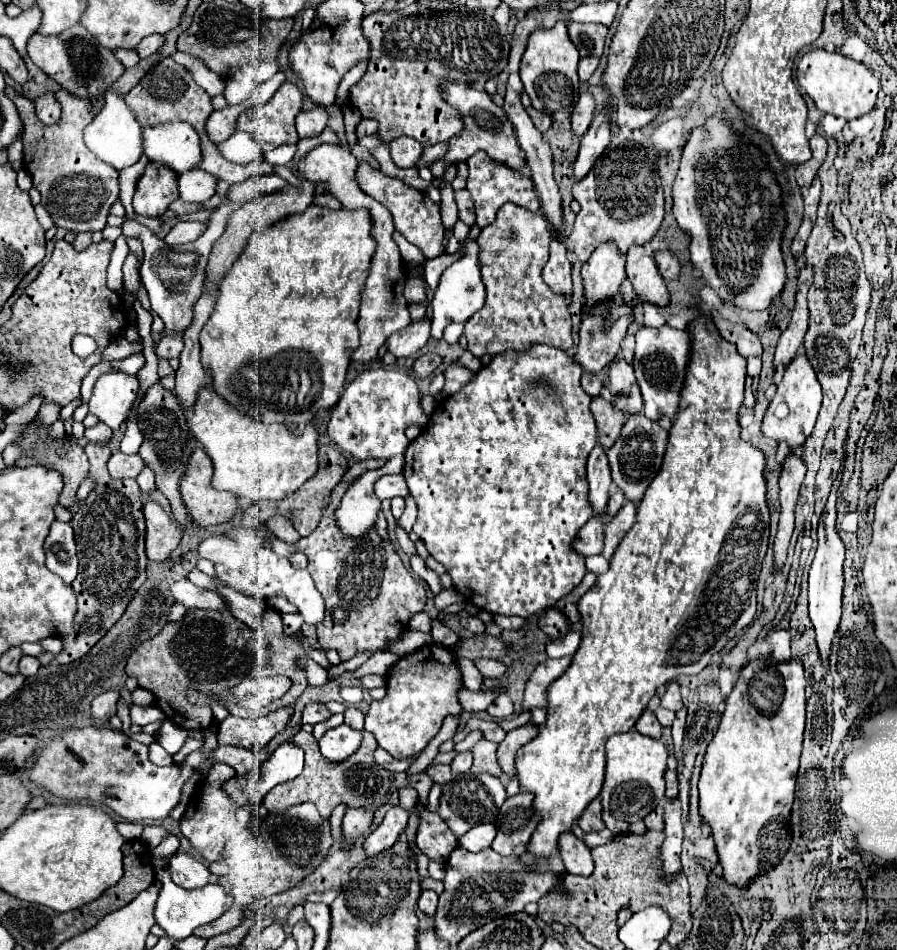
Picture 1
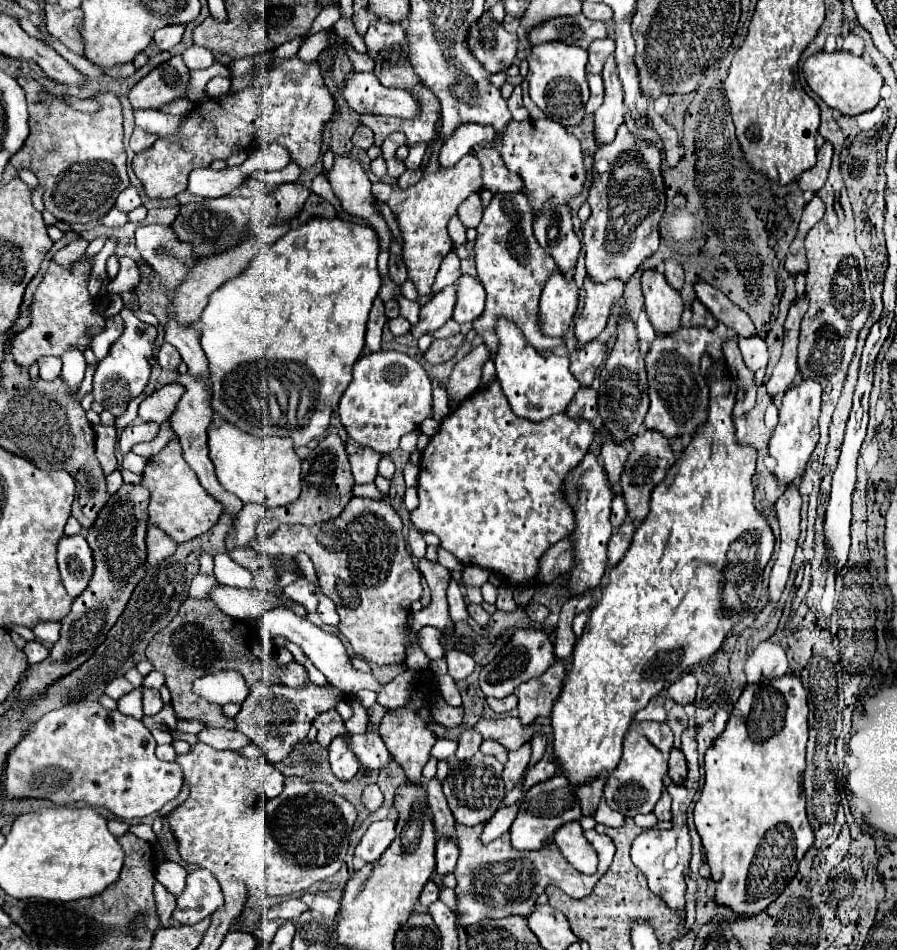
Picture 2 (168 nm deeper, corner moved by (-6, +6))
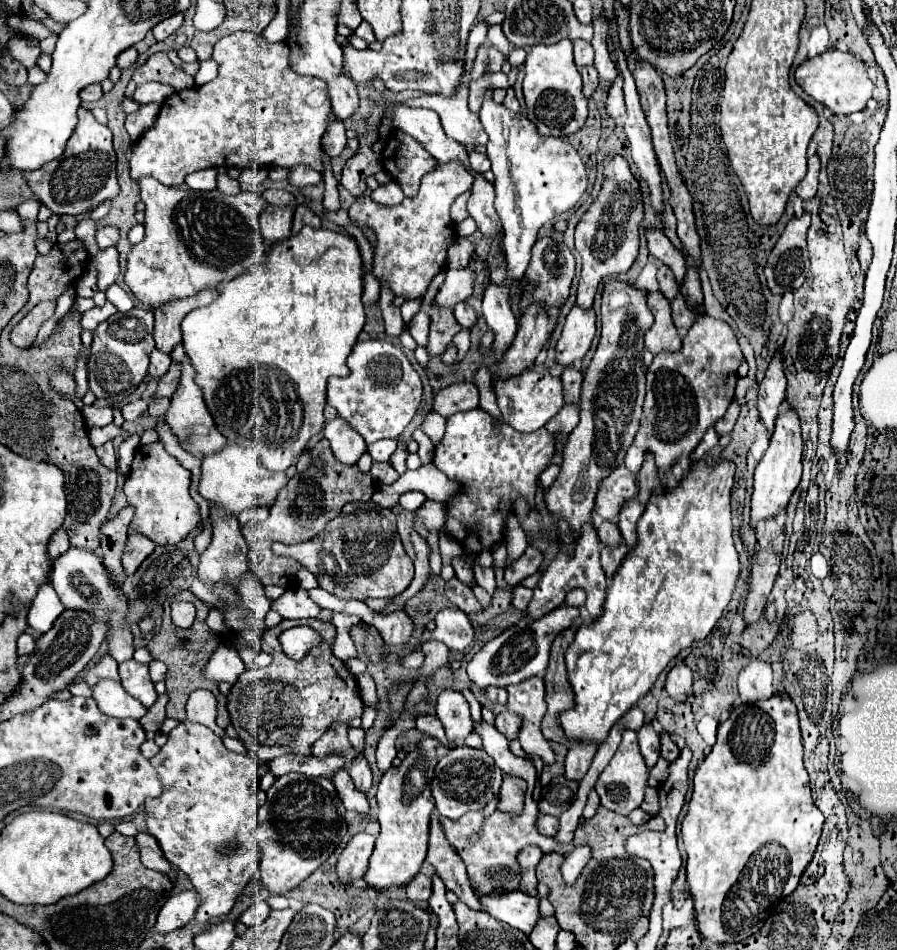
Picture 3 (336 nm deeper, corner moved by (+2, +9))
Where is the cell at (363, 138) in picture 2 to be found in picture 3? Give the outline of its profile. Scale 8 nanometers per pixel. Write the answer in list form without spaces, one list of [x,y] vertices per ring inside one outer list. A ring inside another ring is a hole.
[[[331,122],[329,124],[327,132],[323,134],[321,148],[331,158],[335,158],[343,152],[343,148],[345,148],[345,126],[343,126],[343,122]]]

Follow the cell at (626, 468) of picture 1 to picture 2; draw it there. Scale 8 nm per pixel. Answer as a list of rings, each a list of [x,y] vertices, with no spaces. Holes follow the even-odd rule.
[[[641,429],[641,433],[633,435],[631,453],[621,473],[621,489],[623,489],[625,503],[627,503],[627,517],[633,523],[641,523],[645,519],[645,515],[649,513],[651,491],[659,481],[663,481],[663,477],[667,475],[673,463],[675,463],[675,457],[673,457],[671,441],[667,437],[661,437],[661,433],[657,433],[655,429]]]

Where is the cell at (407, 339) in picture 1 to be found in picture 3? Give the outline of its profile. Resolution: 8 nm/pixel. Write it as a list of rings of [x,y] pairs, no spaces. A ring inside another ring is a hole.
[[[459,268],[459,270],[449,270],[445,284],[437,292],[433,304],[437,306],[455,306],[457,302],[463,302],[471,296],[475,286],[475,272],[471,268]]]

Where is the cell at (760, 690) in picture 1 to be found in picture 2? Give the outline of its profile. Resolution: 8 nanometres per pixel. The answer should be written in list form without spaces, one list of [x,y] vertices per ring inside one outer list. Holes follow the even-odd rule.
[[[787,673],[765,685],[745,685],[743,695],[733,705],[725,731],[705,753],[705,785],[695,805],[695,827],[705,847],[711,877],[715,879],[715,901],[729,905],[739,915],[763,911],[783,891],[795,875],[801,857],[813,845],[813,829],[807,821],[801,789],[809,735],[807,715],[809,705],[799,675]]]

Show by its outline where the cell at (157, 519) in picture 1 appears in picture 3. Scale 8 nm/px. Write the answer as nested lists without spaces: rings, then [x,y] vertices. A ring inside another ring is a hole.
[[[131,534],[127,544],[125,544],[125,550],[123,550],[123,556],[121,556],[121,564],[123,564],[123,572],[129,576],[133,574],[139,564],[153,552],[155,548],[155,542],[149,540],[147,536],[143,534]]]

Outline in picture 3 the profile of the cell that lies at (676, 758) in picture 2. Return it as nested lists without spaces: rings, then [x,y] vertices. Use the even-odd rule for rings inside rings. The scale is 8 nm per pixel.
[[[661,732],[661,756],[667,762],[673,762],[679,756],[679,748],[677,748],[677,744],[671,740],[671,736],[667,732]]]

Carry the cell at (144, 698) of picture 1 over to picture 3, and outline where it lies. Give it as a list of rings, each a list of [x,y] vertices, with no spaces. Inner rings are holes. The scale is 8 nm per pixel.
[[[153,660],[153,662],[149,664],[149,674],[151,674],[151,680],[153,680],[153,682],[165,680],[165,672],[167,672],[167,666],[165,666],[163,662]]]

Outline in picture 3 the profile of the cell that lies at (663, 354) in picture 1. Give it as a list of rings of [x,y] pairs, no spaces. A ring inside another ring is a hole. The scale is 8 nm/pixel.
[[[707,314],[695,320],[679,352],[655,356],[653,364],[647,370],[647,396],[641,428],[625,456],[627,470],[639,474],[645,462],[645,454],[651,452],[663,484],[661,490],[665,492],[665,472],[681,456],[689,456],[697,448],[705,430],[711,428],[731,404],[735,384],[739,380],[737,370],[743,360],[745,356],[733,328],[727,322],[711,318]]]

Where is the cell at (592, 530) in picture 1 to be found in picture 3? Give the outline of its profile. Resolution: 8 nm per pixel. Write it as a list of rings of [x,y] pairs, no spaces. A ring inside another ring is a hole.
[[[529,546],[529,548],[525,550],[525,554],[523,554],[511,568],[505,570],[505,580],[507,580],[511,586],[515,586],[515,584],[519,584],[521,580],[525,580],[527,576],[535,574],[535,572],[541,568],[541,564],[543,564],[541,552],[539,552],[537,548],[531,548],[531,546]]]

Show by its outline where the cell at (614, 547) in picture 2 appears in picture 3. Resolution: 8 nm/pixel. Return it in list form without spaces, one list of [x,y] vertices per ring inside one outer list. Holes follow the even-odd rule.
[[[625,544],[617,546],[617,548],[603,548],[601,550],[601,566],[605,570],[605,576],[611,580],[613,574],[617,572],[617,566],[621,566],[621,562],[625,560],[625,554],[629,552],[629,548]]]

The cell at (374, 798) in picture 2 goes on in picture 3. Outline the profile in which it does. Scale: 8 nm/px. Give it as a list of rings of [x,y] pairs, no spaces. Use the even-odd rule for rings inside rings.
[[[363,756],[353,758],[351,766],[349,766],[349,776],[353,778],[353,784],[357,790],[367,792],[371,786],[371,768],[367,764],[367,760]]]

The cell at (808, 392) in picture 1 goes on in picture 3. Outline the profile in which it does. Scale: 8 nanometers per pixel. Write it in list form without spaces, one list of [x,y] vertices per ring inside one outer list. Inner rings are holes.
[[[787,408],[783,414],[777,416],[775,432],[771,436],[769,448],[755,468],[755,484],[751,496],[751,522],[749,522],[751,528],[757,528],[761,520],[771,520],[787,508],[789,498],[801,480],[801,448],[803,448],[803,440],[801,440],[799,416],[795,410]]]

